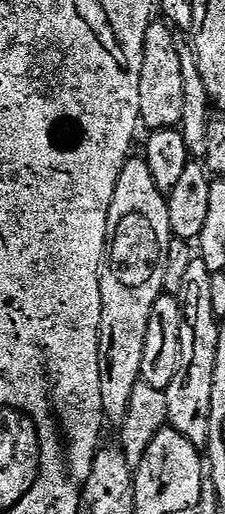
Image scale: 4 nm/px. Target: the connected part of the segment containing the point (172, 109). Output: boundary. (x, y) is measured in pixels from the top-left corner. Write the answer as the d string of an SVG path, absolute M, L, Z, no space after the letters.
M154 19L147 26L143 62L139 78L138 117L146 129L177 128L183 118L184 78L182 53L173 45L174 29L164 19Z

